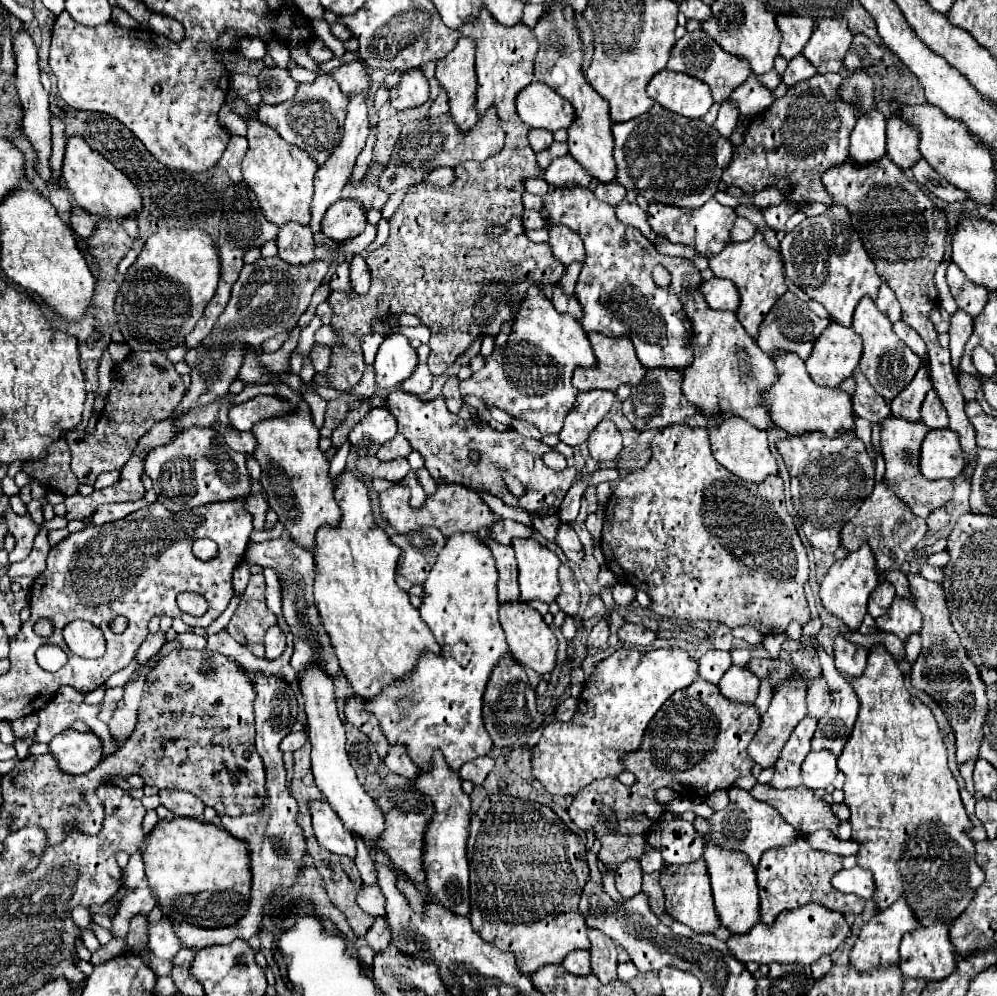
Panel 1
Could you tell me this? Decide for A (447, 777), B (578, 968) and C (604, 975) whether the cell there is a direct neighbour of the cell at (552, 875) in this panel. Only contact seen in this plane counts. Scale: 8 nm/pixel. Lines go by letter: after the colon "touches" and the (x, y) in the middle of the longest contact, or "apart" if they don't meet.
A: touches (468, 863)
B: touches (570, 952)
C: touches (588, 939)

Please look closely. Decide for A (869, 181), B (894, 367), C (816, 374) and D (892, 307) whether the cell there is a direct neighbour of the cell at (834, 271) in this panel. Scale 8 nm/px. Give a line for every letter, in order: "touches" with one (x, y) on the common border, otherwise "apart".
A: touches (869, 257)
B: touches (857, 304)
C: touches (840, 325)
D: touches (877, 292)

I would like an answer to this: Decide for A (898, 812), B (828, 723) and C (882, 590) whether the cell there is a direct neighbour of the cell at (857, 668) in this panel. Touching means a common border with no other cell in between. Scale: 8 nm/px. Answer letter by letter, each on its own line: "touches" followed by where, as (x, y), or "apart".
A: touches (864, 669)
B: touches (838, 670)
C: apart

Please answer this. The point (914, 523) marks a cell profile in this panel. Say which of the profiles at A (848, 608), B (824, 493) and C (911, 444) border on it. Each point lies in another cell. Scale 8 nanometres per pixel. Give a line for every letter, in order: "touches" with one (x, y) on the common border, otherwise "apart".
A: touches (872, 554)
B: touches (855, 514)
C: touches (902, 501)

